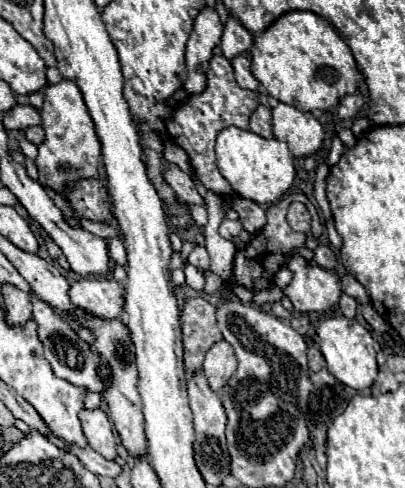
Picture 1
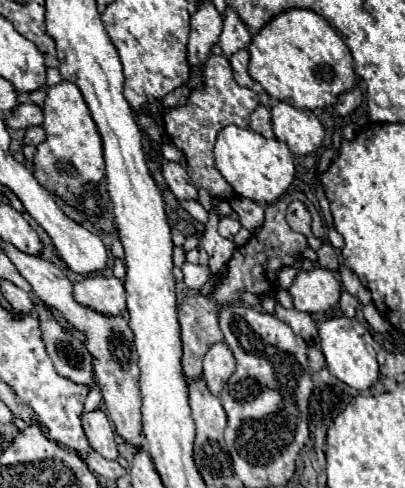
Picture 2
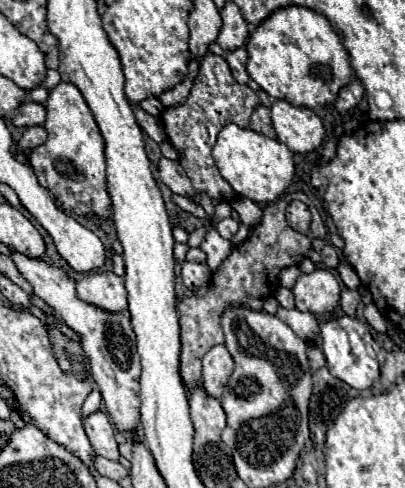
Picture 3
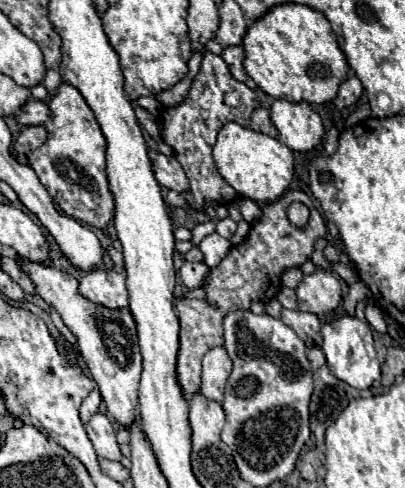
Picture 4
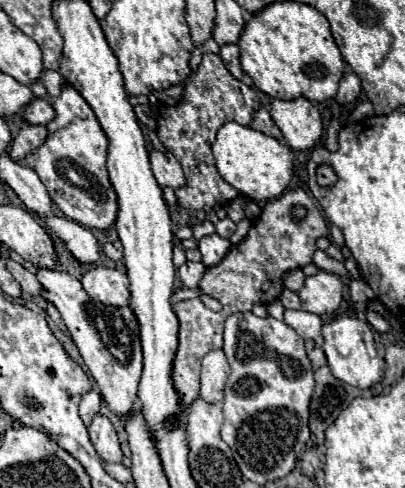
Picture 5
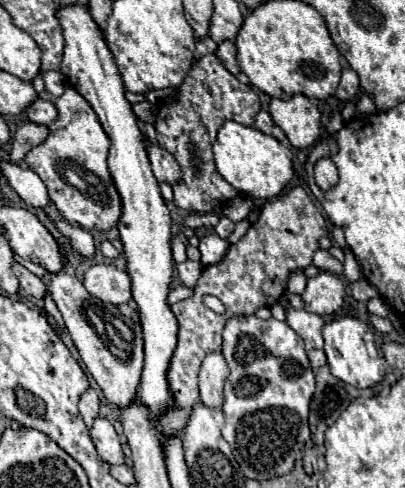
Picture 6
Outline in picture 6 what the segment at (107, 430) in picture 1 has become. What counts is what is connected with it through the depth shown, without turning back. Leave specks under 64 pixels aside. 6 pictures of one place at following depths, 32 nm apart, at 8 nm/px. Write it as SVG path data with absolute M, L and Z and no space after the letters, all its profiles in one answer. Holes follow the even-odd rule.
M96 418L94 426L90 428L90 436L104 462L124 464L124 452L122 452L120 438L118 438L114 426L106 418Z

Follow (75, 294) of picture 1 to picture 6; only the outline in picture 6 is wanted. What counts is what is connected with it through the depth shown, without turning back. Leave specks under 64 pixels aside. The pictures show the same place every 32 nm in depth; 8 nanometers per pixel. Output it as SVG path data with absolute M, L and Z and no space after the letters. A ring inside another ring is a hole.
M94 264L84 274L86 290L112 304L124 304L132 298L132 284L126 270L118 270L114 264Z

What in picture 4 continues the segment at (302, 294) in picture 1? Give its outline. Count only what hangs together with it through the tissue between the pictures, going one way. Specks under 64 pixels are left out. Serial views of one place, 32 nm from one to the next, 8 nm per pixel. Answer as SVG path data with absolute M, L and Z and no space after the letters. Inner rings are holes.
M318 268L314 274L304 276L296 290L300 310L312 314L328 314L336 310L342 301L340 281L330 272Z

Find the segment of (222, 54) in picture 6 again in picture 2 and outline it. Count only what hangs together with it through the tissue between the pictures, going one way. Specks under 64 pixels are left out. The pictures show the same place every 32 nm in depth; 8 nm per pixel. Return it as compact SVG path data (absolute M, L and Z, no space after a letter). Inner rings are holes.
M238 50L236 54L232 54L232 56L228 58L228 62L230 62L230 66L232 66L232 72L234 72L234 80L236 80L240 86L252 88L254 80L252 80L250 74L248 74L248 60L250 60L248 50Z

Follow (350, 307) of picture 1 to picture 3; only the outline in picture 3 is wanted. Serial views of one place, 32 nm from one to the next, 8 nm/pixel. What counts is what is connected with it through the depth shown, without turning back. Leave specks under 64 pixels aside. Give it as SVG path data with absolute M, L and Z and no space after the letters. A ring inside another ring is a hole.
M346 290L346 292L342 292L340 306L342 306L342 310L344 310L348 316L354 316L358 302L360 302L360 292L356 292L356 290Z

